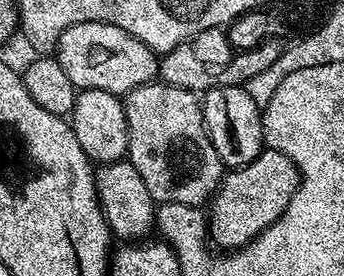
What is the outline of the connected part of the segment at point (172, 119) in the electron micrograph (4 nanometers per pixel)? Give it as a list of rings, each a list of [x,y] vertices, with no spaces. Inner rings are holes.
[[[151,83],[129,90],[125,94],[124,104],[128,123],[128,160],[132,167],[136,167],[136,171],[140,171],[140,179],[144,179],[148,195],[152,195],[156,203],[175,201],[195,207],[205,206],[222,181],[224,166],[220,155],[216,155],[216,147],[212,147],[208,139],[199,94],[163,83]]]

